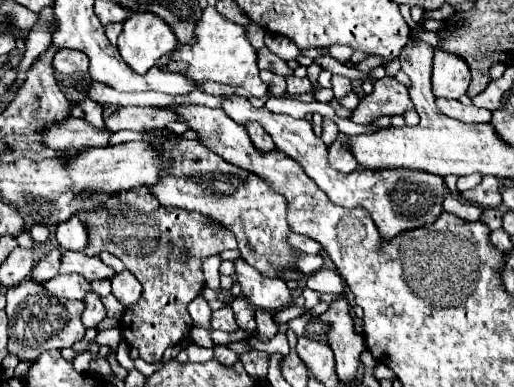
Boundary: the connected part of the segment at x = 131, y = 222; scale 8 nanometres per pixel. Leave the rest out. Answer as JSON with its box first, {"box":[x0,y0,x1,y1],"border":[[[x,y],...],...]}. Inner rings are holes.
{"box":[60,188,238,364],"border":[[[138,188],[134,192],[130,190],[122,190],[114,196],[110,196],[104,204],[92,208],[92,210],[84,210],[84,212],[76,212],[76,216],[86,224],[88,228],[88,246],[82,252],[62,252],[62,260],[60,260],[60,274],[80,274],[84,276],[88,282],[100,280],[100,278],[112,278],[114,270],[108,268],[106,264],[102,264],[102,260],[98,258],[98,254],[102,250],[118,256],[126,270],[130,270],[138,282],[142,284],[142,296],[136,304],[132,304],[120,318],[120,330],[124,340],[138,348],[140,358],[148,364],[154,364],[162,358],[164,350],[168,346],[176,346],[182,338],[186,338],[192,330],[192,318],[188,314],[188,304],[202,292],[206,280],[204,280],[204,272],[202,272],[202,260],[208,256],[218,255],[222,250],[232,250],[234,246],[238,248],[234,234],[226,228],[226,230],[218,230],[218,232],[210,232],[210,228],[206,228],[206,224],[202,224],[202,220],[198,220],[200,214],[196,212],[188,212],[182,208],[164,208],[160,206],[160,202],[152,196],[150,188]],[[142,234],[144,234],[144,242],[146,242],[146,256],[142,256]],[[182,250],[187,250],[189,254],[188,260],[182,262],[180,254]]]}

